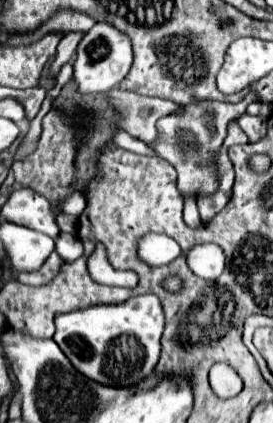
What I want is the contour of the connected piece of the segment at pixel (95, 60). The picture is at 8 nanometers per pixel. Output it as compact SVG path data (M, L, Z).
M95 23L95 27L91 27L91 31L83 35L83 41L77 47L77 59L73 63L73 77L75 77L75 83L79 85L79 91L83 93L111 91L123 81L131 65L133 65L131 39L109 23Z

